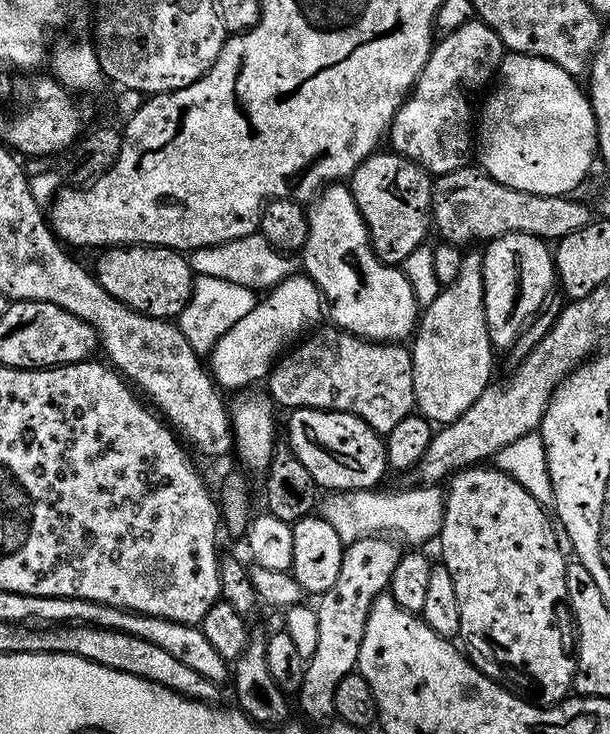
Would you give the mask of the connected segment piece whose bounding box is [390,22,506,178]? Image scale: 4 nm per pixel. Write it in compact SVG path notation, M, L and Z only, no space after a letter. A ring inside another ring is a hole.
M473 22L462 26L457 32L447 33L444 40L435 45L432 56L426 62L424 72L417 80L404 105L398 110L398 114L392 119L390 129L391 151L398 156L404 156L413 164L424 169L433 177L439 178L459 172L469 163L468 155L474 152L474 128L472 132L472 95L479 88L487 89L493 83L499 66L504 61L506 49L498 34L490 25L483 22Z

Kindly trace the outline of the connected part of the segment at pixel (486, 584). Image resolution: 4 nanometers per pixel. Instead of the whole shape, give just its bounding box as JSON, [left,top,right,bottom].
[438,466,576,706]

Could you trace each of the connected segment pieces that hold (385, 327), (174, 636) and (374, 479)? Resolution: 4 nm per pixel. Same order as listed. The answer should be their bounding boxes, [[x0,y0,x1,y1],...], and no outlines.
[[302,182,422,344],[68,600,229,685],[287,408,389,492]]

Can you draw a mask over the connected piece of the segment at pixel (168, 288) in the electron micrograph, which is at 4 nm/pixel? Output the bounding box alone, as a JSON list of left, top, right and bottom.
[94,246,194,321]

